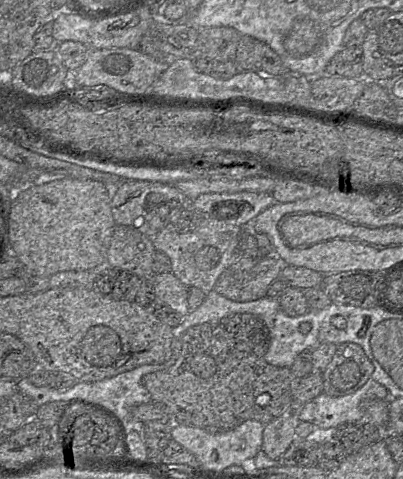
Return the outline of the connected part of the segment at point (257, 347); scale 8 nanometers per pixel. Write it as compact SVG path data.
M251 313L234 314L221 321L224 329L247 345L258 357L263 357L270 346L270 334L264 321Z

